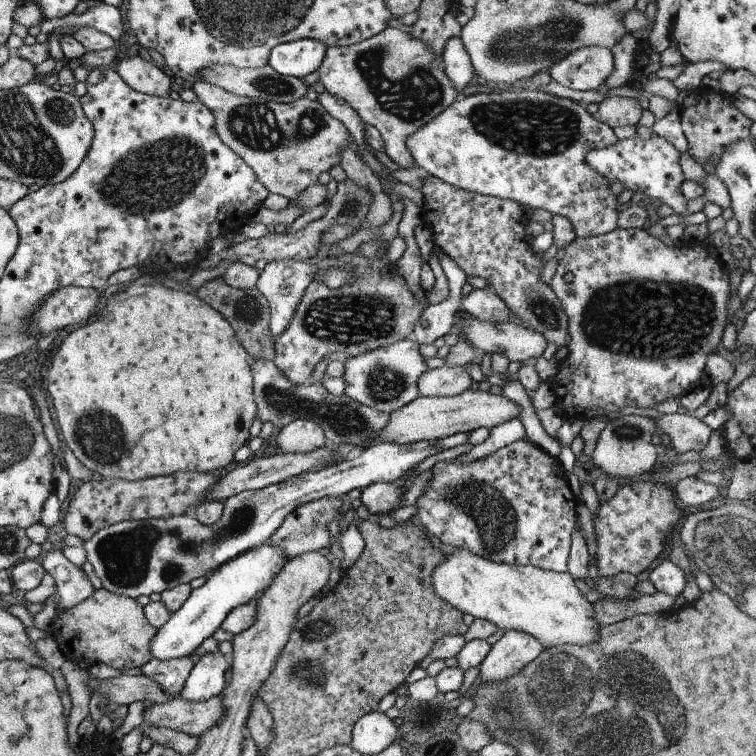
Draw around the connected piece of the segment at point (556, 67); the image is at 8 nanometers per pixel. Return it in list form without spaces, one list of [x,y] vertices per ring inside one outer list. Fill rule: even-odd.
[[[601,46],[577,48],[553,62],[547,71],[557,84],[573,90],[593,90],[603,86],[613,70],[613,54]]]

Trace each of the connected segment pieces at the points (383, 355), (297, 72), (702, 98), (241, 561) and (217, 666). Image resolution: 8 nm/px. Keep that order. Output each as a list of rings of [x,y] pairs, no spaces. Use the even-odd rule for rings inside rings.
[[[411,337],[346,358],[342,365],[343,395],[383,414],[393,412],[417,397],[417,378],[428,369],[423,354],[419,354],[419,343]]]
[[[315,38],[295,39],[271,48],[267,65],[277,74],[300,79],[318,69],[325,49],[325,44]]]
[[[705,87],[698,89],[693,104],[691,104],[691,106],[678,106],[678,113],[681,130],[686,138],[688,146],[687,154],[689,154],[689,156],[693,158],[693,161],[698,165],[707,161],[713,165],[715,170],[715,166],[717,166],[717,162],[719,162],[721,152],[723,152],[723,150],[725,150],[725,148],[727,148],[731,142],[749,138],[749,126],[751,125],[752,121],[739,112],[739,110],[737,110],[737,108],[735,108],[735,106],[733,106],[733,104],[730,102],[728,97],[719,91],[715,92],[706,89]]]
[[[265,542],[217,566],[200,587],[189,593],[183,606],[170,614],[163,626],[156,628],[155,636],[149,642],[151,659],[163,661],[189,656],[205,638],[211,637],[233,608],[253,600],[267,590],[285,563],[283,550],[273,548]]]
[[[218,650],[203,653],[189,671],[179,697],[189,702],[213,698],[225,688],[229,670],[230,662]]]

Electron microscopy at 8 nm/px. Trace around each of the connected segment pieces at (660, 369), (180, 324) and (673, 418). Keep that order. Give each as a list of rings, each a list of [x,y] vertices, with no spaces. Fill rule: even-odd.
[[[615,227],[611,232],[597,236],[575,237],[564,248],[563,257],[558,260],[551,280],[548,282],[549,288],[557,296],[561,308],[563,308],[563,312],[568,318],[567,339],[565,342],[567,356],[558,364],[557,373],[554,374],[551,384],[549,384],[549,390],[554,392],[555,395],[554,413],[564,421],[565,416],[567,418],[571,416],[568,412],[577,407],[581,410],[600,409],[603,411],[603,416],[616,413],[626,406],[653,408],[655,404],[667,400],[667,398],[677,398],[686,395],[691,390],[701,388],[705,384],[710,384],[707,373],[705,373],[705,358],[717,348],[719,340],[722,339],[723,328],[727,324],[725,310],[727,310],[727,304],[731,300],[731,286],[729,286],[728,274],[729,272],[714,249],[704,246],[701,242],[693,242],[691,245],[674,245],[673,248],[669,248],[657,238],[649,236],[643,229],[621,229],[619,227]]]
[[[160,284],[129,286],[124,291],[119,290],[107,296],[104,302],[105,309],[93,322],[85,326],[76,326],[61,340],[44,377],[47,382],[47,394],[51,397],[51,406],[55,410],[55,420],[65,446],[85,468],[106,479],[135,481],[169,476],[175,472],[207,473],[226,468],[235,451],[248,442],[249,426],[255,419],[256,410],[248,354],[237,340],[229,323],[216,310],[205,304],[196,293],[189,294]]]
[[[663,414],[659,418],[654,418],[653,424],[660,432],[669,436],[672,456],[691,450],[703,450],[712,432],[709,426],[693,417],[693,414]]]

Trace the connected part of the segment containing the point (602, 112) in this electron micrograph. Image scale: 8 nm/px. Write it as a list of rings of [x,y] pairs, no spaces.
[[[620,96],[605,97],[597,105],[598,120],[612,129],[617,126],[636,126],[641,110],[636,99]]]

